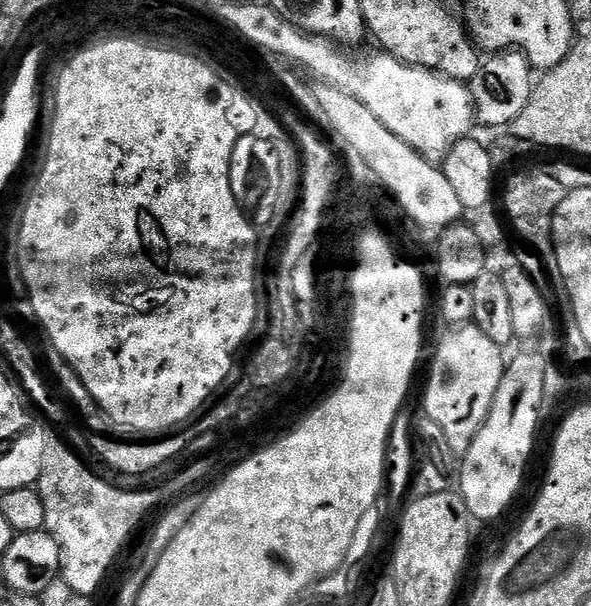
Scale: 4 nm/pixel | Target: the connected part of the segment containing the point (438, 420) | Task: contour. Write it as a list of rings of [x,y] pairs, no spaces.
[[[459,325],[448,331],[451,332],[440,341],[431,363],[431,376],[423,391],[422,414],[441,428],[449,449],[461,457],[473,445],[473,437],[477,437],[489,417],[489,409],[493,409],[493,397],[497,397],[505,370],[505,351],[489,341],[477,326]]]

